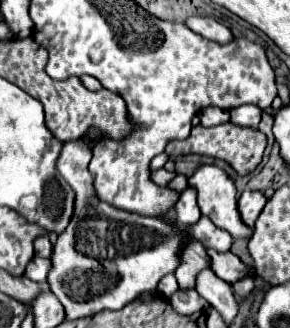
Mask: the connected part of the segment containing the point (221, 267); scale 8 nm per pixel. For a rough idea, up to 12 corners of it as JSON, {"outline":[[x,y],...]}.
{"outline":[[206,249],[212,271],[226,283],[246,275],[254,277],[252,267],[236,255]]}

